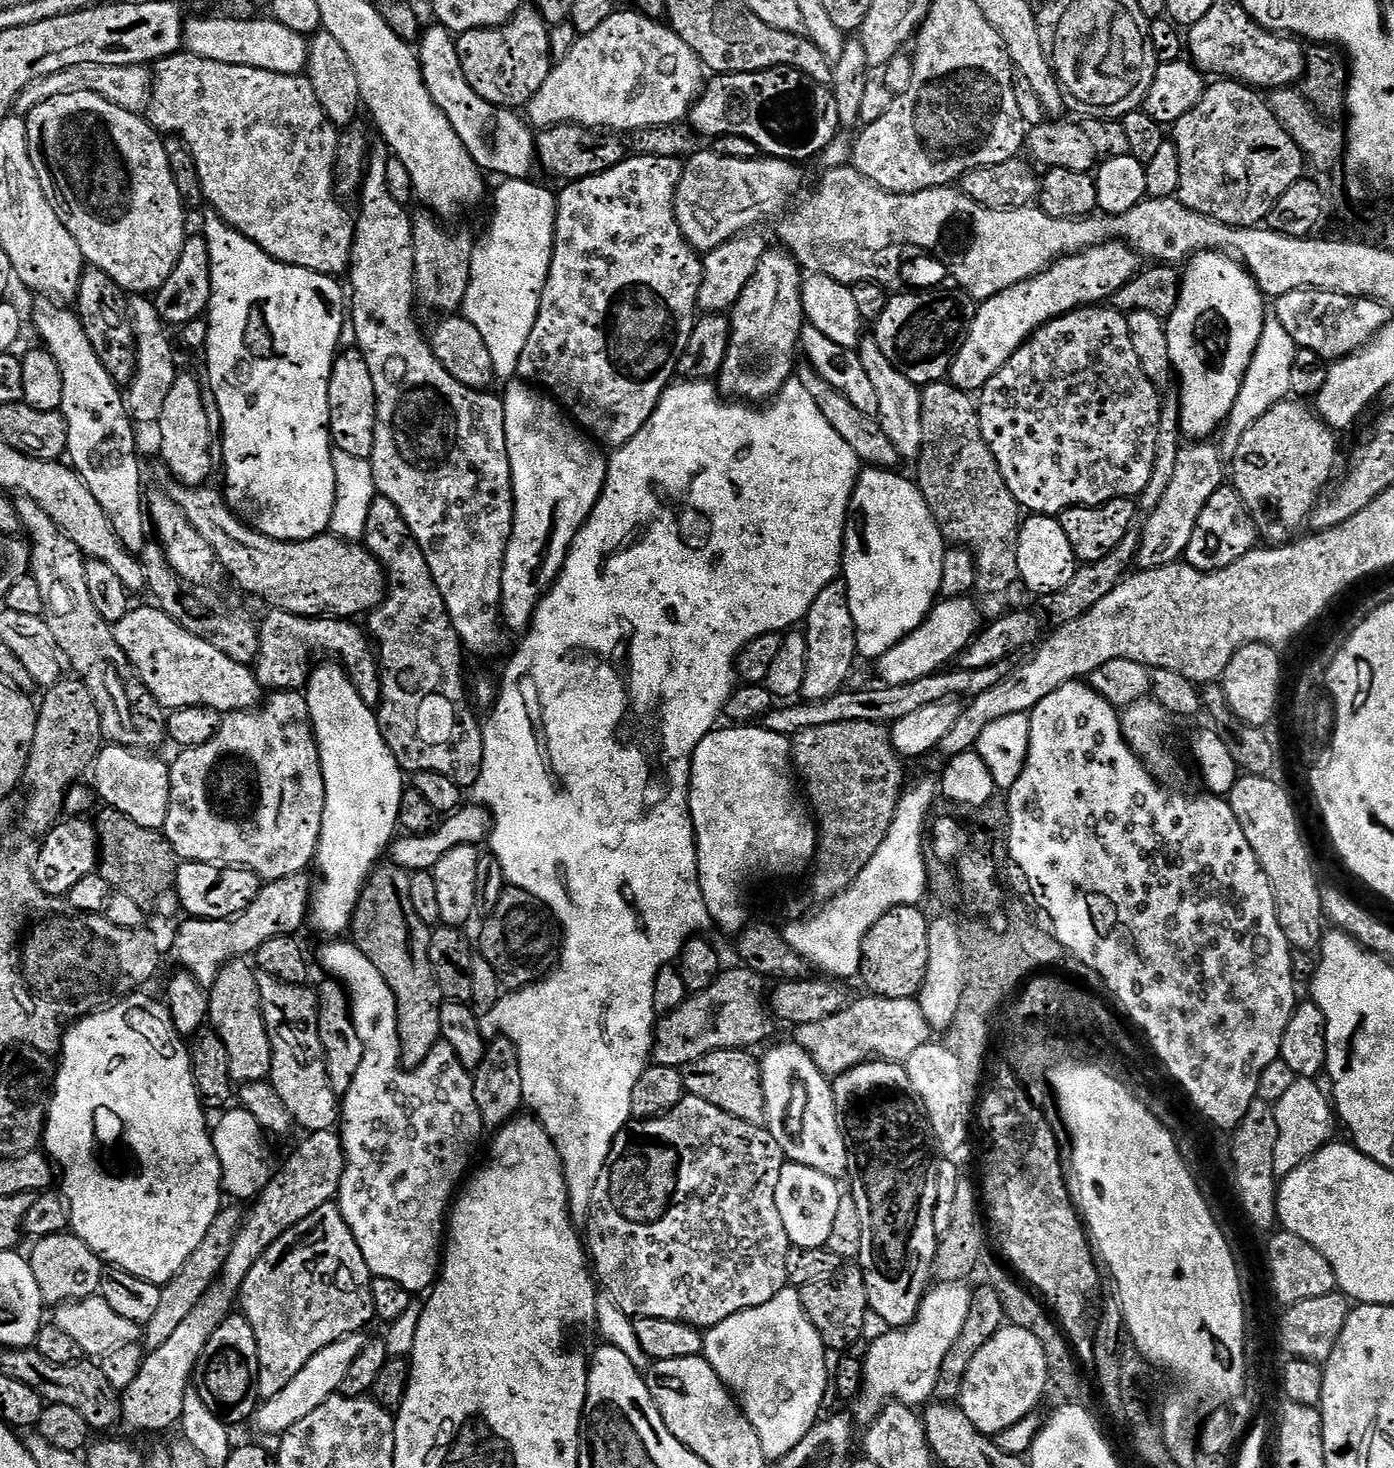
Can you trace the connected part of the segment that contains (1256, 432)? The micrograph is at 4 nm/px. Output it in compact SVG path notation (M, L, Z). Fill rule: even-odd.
M1296 398L1278 402L1242 435L1241 445L1230 459L1231 487L1235 488L1252 515L1257 533L1263 539L1265 536L1268 539L1265 541L1272 546L1287 544L1297 539L1299 532L1296 531L1303 524L1309 523L1314 506L1333 479L1332 467L1336 464L1337 433L1329 428L1309 405L1307 408L1304 404L1307 403Z

